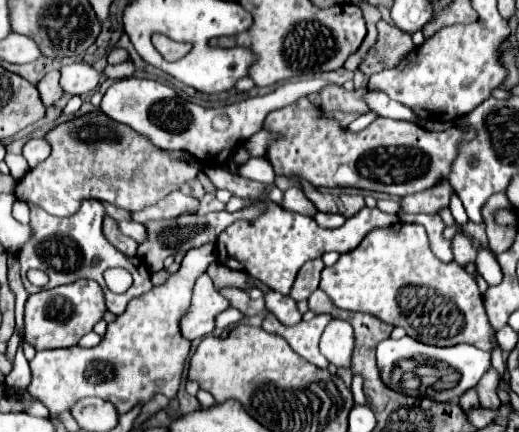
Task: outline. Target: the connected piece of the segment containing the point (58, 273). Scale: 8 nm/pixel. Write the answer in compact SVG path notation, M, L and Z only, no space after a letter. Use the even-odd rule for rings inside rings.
M98 200L82 202L78 214L74 214L70 218L50 216L46 210L42 210L42 208L34 206L34 204L28 204L28 206L30 206L30 216L32 216L30 226L32 226L34 234L32 234L32 240L20 252L20 266L22 266L22 282L24 282L24 288L30 294L36 294L40 290L38 286L30 284L28 278L26 278L26 272L30 268L44 270L50 276L50 284L46 288L56 288L56 286L62 286L62 284L72 284L78 278L92 278L92 280L96 280L102 286L104 294L106 294L108 310L114 312L116 316L126 310L126 306L128 306L128 302L132 298L138 298L138 296L146 294L148 290L152 290L150 270L148 270L146 262L142 262L138 256L134 256L134 258L124 256L120 250L116 250L104 238L104 234L102 234L102 220L106 216L106 210L104 210L104 204L102 202L98 202ZM112 266L126 268L134 276L134 284L124 294L114 294L104 284L102 272L106 268L112 268Z

